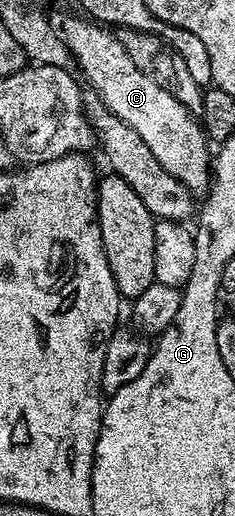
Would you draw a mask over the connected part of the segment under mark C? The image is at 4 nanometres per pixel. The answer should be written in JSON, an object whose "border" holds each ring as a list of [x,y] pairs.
{"border":[[[78,16],[66,17],[58,28],[75,63],[78,62],[88,80],[88,86],[104,101],[110,112],[139,134],[147,143],[148,150],[155,155],[156,162],[160,162],[168,174],[172,174],[191,193],[203,193],[209,187],[212,154],[201,123],[176,101],[167,88],[154,82],[136,66],[115,33],[87,17]]]}

